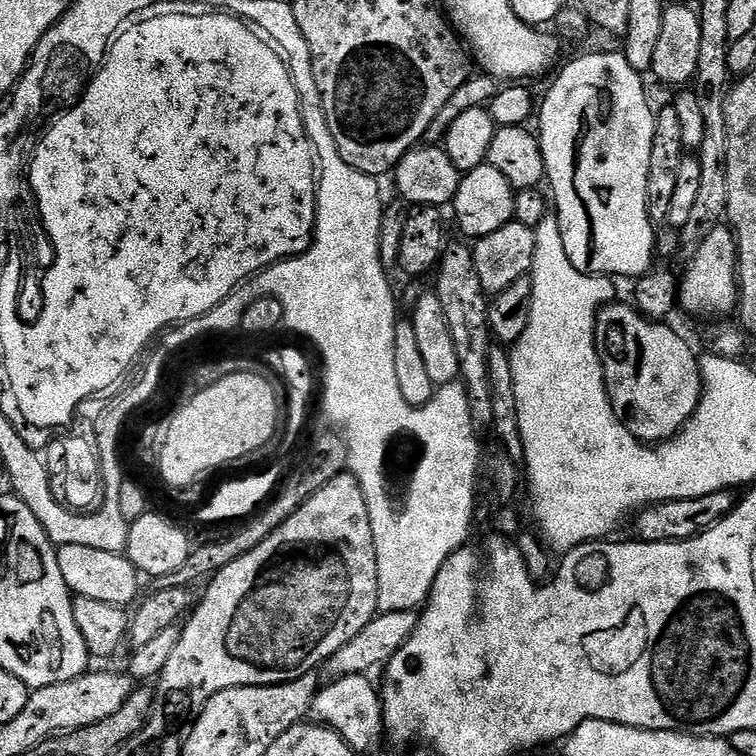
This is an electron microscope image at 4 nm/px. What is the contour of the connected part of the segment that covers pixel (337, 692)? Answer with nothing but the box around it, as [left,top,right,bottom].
[310,675,386,754]

